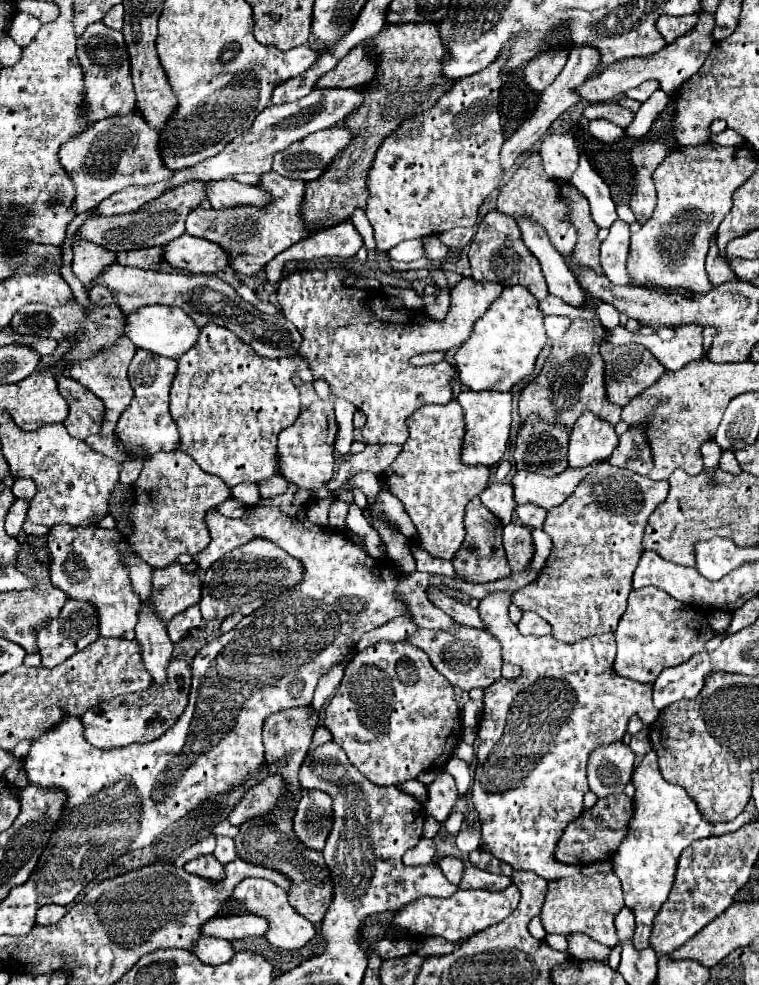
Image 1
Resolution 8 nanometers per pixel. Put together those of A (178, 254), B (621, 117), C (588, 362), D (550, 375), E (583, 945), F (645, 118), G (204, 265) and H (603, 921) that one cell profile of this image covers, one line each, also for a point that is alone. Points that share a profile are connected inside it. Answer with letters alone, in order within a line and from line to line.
A G
B
C D
E
F
H

